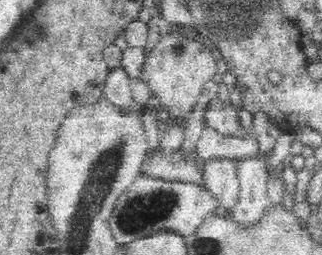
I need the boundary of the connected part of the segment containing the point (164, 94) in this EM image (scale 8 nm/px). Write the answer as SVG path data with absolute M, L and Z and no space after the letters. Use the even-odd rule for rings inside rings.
M180 33L160 35L158 44L145 57L143 71L140 75L151 91L160 98L162 107L169 115L186 115L191 113L202 95L204 84L213 79L219 71L216 50L190 37L182 37Z

